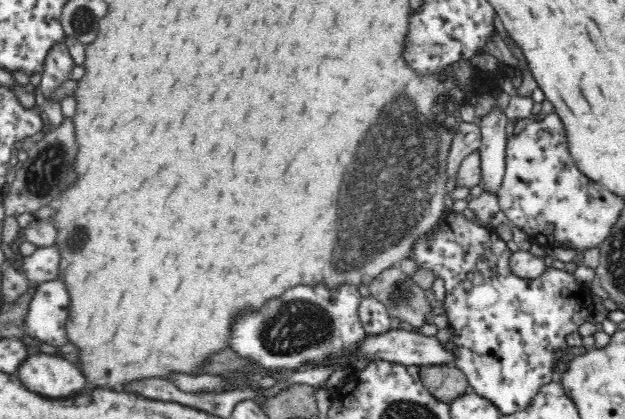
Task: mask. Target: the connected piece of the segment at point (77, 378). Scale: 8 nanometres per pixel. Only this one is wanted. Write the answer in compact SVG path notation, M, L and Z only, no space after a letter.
M55 353L25 356L25 360L17 366L17 376L29 390L49 398L74 396L87 388L87 380L77 366Z

